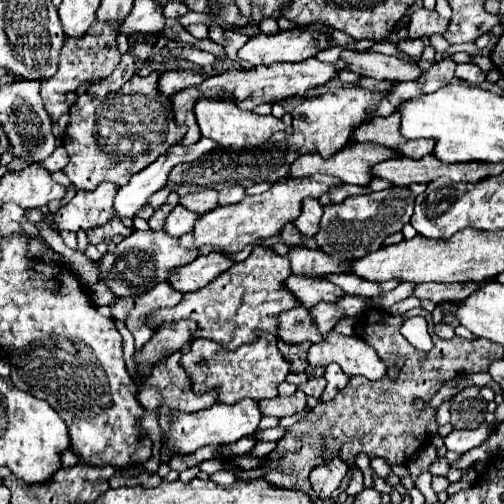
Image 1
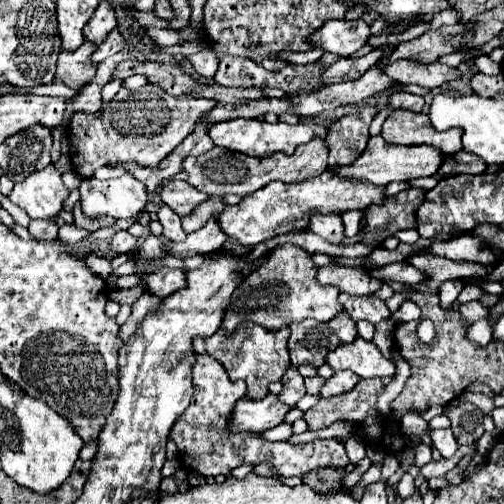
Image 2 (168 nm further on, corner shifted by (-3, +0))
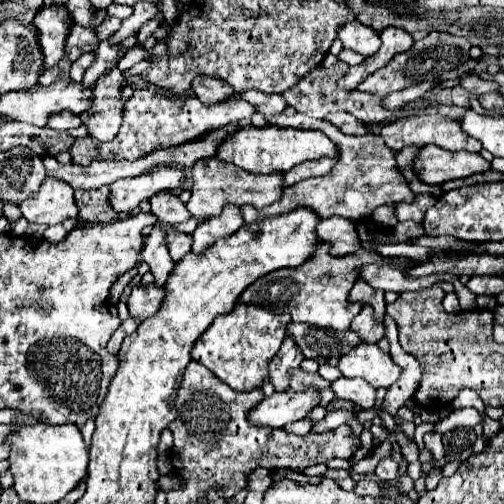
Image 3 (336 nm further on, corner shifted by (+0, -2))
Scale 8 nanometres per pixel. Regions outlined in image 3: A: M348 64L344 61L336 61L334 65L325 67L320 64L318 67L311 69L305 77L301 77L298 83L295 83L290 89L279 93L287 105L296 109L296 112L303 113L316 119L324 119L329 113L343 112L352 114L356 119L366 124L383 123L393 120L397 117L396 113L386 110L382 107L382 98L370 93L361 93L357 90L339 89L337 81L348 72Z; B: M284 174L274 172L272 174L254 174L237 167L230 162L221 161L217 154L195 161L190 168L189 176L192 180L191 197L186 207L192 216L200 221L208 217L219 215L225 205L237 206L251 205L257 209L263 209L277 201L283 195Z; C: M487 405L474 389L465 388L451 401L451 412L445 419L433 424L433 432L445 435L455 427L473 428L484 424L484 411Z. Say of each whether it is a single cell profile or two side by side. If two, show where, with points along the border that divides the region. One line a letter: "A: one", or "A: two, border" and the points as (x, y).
A: one
B: one
C: two, border (451, 409), (471, 406), (483, 412)

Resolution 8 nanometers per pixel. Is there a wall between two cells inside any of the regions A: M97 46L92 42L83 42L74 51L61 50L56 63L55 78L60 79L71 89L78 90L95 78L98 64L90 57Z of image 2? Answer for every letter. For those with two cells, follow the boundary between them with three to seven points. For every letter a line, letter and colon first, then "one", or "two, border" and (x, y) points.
A: one

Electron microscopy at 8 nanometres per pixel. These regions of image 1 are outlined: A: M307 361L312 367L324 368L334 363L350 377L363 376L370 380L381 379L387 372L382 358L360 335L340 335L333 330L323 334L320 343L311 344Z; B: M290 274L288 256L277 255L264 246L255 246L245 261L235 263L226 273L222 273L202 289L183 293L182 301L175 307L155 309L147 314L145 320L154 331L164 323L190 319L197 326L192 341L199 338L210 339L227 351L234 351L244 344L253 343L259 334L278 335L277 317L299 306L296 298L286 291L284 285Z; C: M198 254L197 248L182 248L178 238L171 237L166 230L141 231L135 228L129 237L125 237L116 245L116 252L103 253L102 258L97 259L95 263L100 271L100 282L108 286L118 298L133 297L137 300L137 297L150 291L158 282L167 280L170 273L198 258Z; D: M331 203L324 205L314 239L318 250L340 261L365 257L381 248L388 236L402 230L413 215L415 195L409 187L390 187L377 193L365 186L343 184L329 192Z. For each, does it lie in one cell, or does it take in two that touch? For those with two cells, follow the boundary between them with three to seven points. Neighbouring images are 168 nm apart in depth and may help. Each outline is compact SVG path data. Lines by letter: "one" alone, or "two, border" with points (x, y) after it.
A: one
B: one
C: one
D: two, border (372, 192), (348, 195), (340, 202), (331, 203)

